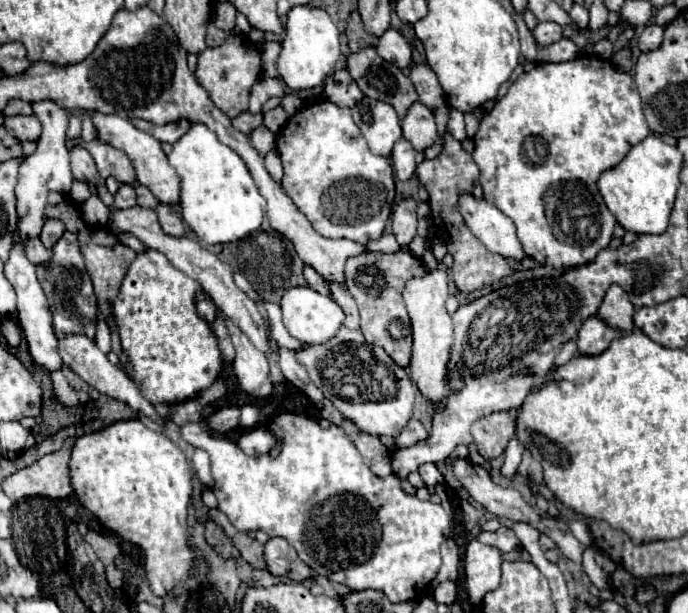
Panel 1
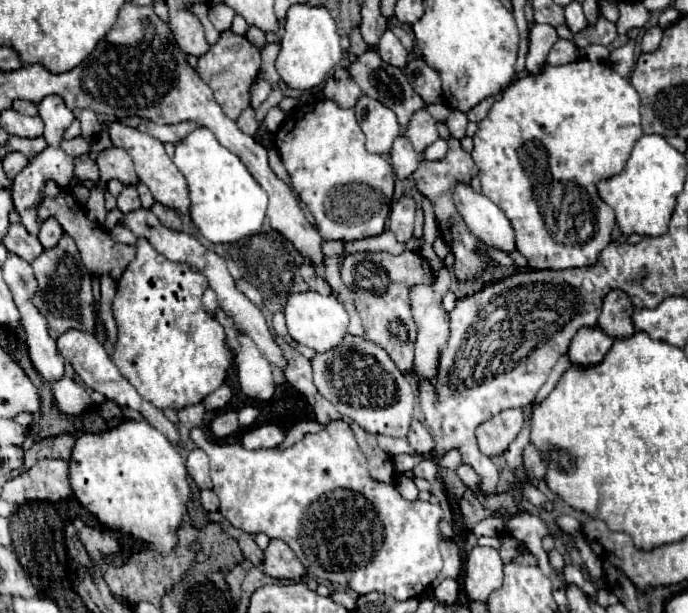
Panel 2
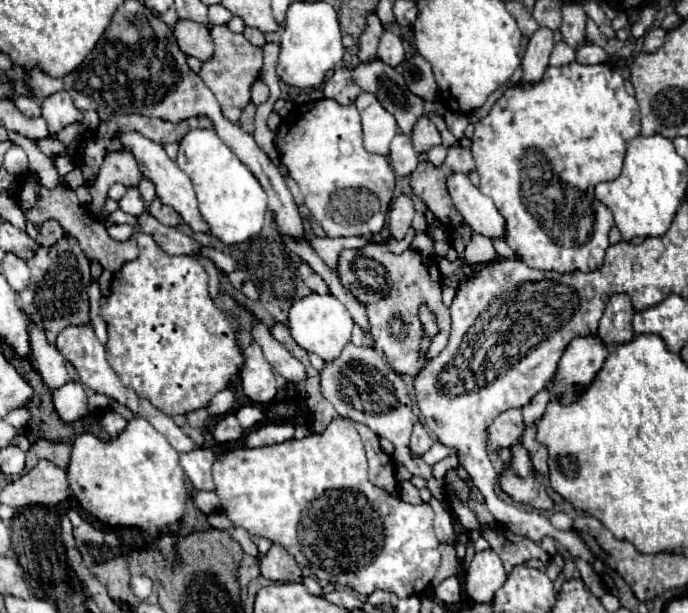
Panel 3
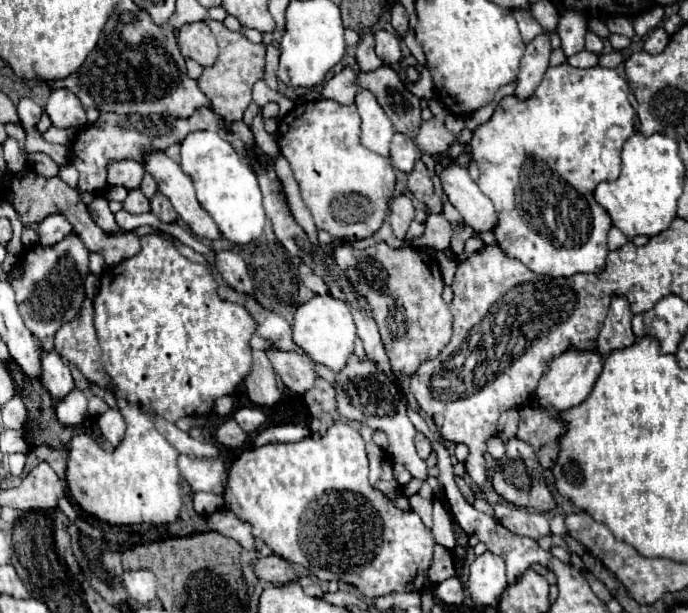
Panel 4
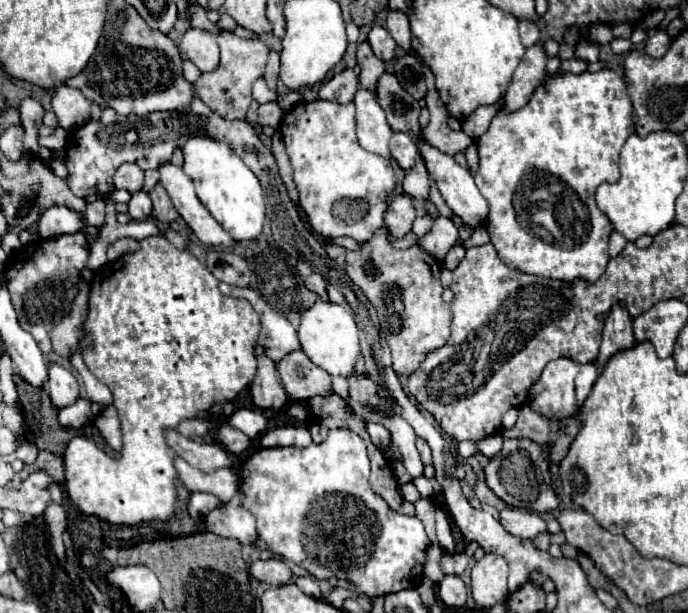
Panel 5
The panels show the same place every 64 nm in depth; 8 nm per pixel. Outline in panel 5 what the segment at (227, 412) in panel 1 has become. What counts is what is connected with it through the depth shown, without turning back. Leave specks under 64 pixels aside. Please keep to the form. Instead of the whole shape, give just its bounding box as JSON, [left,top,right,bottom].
[218,426,252,456]

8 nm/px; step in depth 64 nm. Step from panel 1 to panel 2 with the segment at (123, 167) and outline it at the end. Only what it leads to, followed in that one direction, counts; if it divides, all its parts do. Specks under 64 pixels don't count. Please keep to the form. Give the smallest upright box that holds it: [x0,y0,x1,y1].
[62,136,138,186]

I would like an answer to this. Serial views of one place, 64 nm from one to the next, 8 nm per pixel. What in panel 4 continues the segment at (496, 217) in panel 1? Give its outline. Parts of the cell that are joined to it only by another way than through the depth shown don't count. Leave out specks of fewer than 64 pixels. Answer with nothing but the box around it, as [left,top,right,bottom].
[438,156,494,232]

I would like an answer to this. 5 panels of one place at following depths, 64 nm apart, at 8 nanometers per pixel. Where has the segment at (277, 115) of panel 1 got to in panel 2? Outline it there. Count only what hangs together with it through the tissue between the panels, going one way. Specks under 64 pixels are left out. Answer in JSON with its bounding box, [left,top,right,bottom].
[266,108,284,132]

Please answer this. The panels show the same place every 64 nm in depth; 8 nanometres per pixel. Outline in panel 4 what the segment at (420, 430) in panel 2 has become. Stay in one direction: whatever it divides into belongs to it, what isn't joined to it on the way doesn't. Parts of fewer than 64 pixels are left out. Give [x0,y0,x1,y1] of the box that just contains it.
[416,432,432,458]

